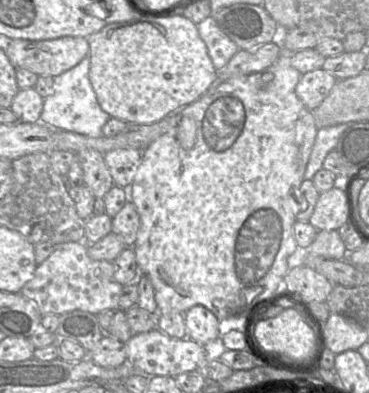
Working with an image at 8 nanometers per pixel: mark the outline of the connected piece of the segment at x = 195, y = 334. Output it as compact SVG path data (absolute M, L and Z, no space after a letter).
M195 305L184 314L187 338L200 345L213 343L223 333L223 323L207 308Z

